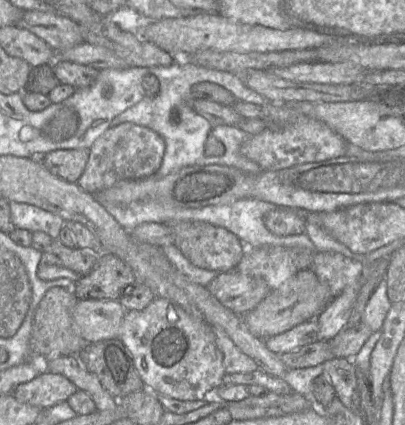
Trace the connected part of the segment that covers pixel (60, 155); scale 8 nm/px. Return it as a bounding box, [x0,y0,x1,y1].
[40,149,89,183]

